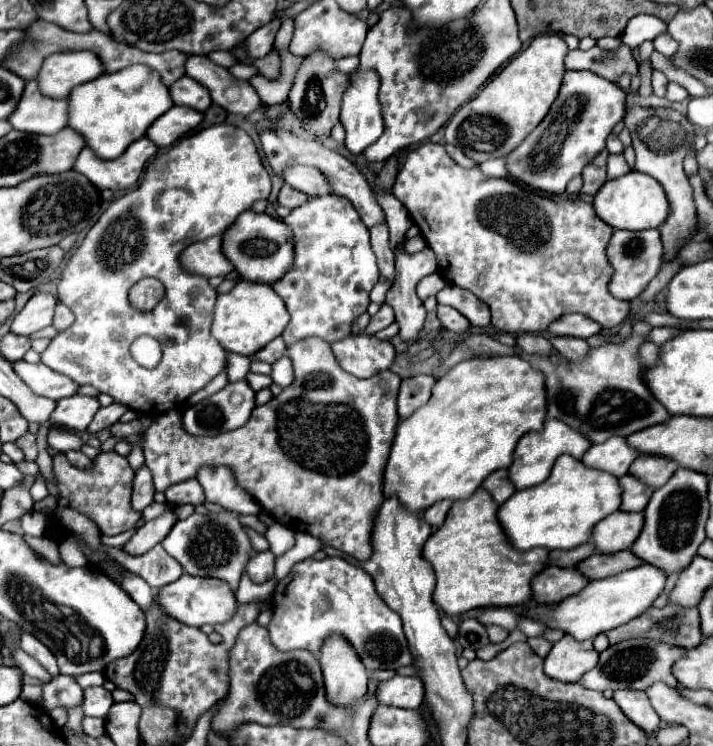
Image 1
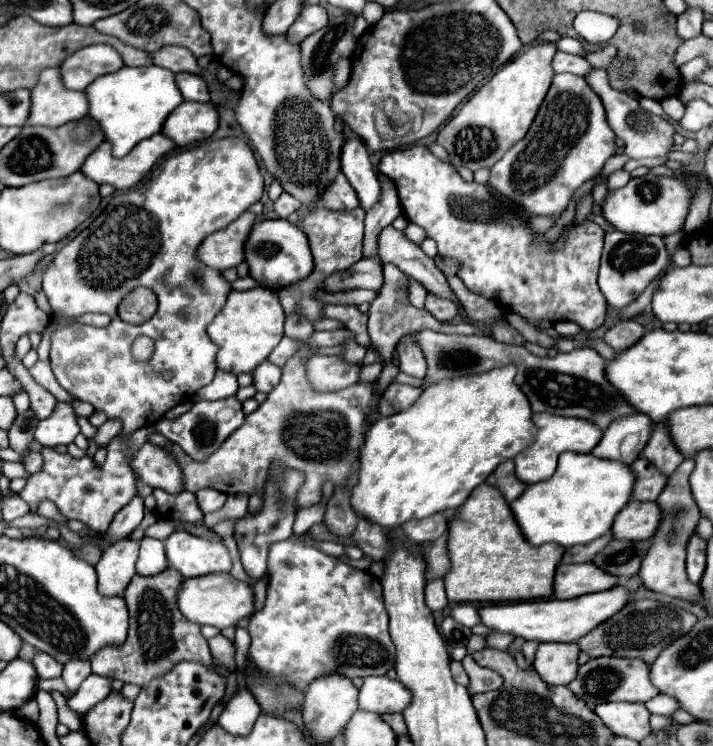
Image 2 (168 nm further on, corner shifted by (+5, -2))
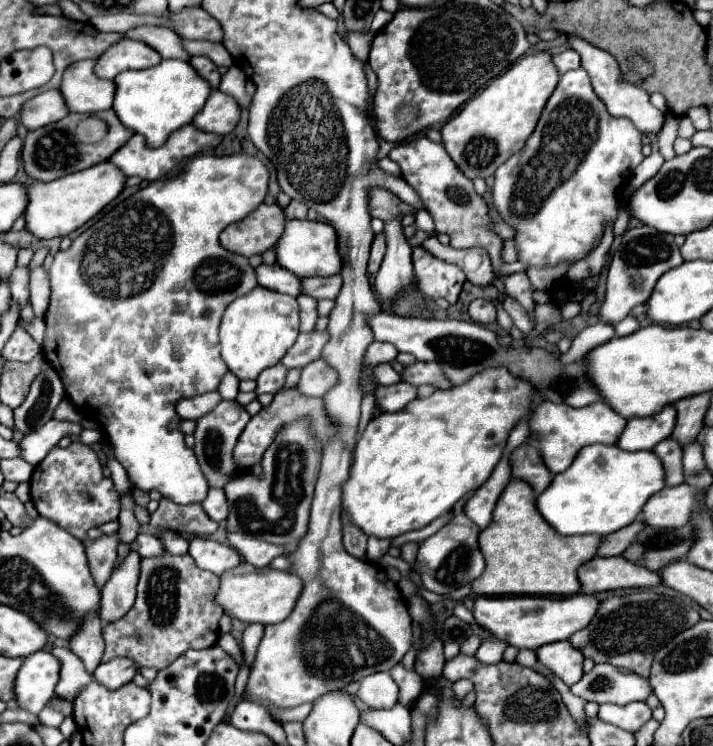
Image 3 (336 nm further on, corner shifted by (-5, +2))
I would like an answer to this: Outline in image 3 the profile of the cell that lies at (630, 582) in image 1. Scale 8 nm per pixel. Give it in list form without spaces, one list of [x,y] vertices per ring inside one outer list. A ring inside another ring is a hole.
[[[574,594],[566,598],[542,598],[542,596],[512,596],[512,598],[476,598],[474,620],[482,628],[488,628],[496,638],[506,640],[516,648],[540,648],[550,642],[568,640],[574,632],[586,628],[596,616],[600,600],[588,594]]]

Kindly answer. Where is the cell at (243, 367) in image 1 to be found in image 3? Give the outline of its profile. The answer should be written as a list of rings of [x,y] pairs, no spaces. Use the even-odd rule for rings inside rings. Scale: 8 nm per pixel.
[[[226,372],[222,382],[220,382],[220,386],[218,386],[218,394],[222,398],[236,398],[236,394],[238,394],[238,382],[240,380],[232,372]]]

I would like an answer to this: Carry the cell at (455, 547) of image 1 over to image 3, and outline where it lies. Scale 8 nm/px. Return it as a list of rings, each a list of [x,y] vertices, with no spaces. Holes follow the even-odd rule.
[[[512,478],[496,502],[492,522],[480,530],[478,546],[486,560],[480,578],[472,582],[478,596],[572,596],[580,592],[576,570],[594,558],[600,536],[560,536],[538,514],[534,492]]]

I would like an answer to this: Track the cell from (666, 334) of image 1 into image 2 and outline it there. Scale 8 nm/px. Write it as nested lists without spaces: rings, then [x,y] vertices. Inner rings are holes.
[[[624,320],[624,322],[614,324],[614,326],[604,334],[604,340],[606,340],[616,352],[622,352],[622,350],[630,348],[632,344],[636,344],[644,332],[646,332],[646,330],[644,330],[642,324],[638,324],[638,322],[634,322],[634,320]]]

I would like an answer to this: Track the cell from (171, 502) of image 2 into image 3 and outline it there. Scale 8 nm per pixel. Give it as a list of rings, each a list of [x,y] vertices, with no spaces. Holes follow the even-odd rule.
[[[168,498],[160,500],[160,506],[154,514],[150,514],[150,524],[142,526],[144,532],[156,534],[156,530],[172,530],[172,532],[186,532],[190,536],[208,536],[214,534],[218,524],[208,518],[202,504],[174,504]]]

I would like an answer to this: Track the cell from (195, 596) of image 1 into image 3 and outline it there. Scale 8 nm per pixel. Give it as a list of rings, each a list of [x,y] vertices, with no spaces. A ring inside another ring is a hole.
[[[242,562],[240,566],[226,570],[220,576],[220,586],[214,596],[214,602],[226,614],[238,618],[240,622],[276,624],[278,620],[284,620],[292,612],[292,608],[300,596],[300,588],[302,588],[300,580],[296,580],[296,576],[292,576],[288,572],[278,572],[272,568],[258,570],[258,568],[252,568],[250,564]]]

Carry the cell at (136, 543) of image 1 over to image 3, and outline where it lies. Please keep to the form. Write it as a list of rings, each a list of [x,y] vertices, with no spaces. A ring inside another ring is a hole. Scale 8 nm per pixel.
[[[130,550],[130,554],[124,560],[120,560],[120,564],[114,568],[112,576],[104,584],[100,612],[100,618],[104,622],[120,620],[132,608],[140,576],[140,560],[140,554]]]

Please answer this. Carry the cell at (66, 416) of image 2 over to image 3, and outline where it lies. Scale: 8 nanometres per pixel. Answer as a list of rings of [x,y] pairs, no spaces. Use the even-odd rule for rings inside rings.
[[[48,420],[40,430],[34,430],[26,434],[20,442],[22,448],[22,458],[36,466],[52,446],[56,446],[64,436],[74,436],[80,434],[82,426],[78,422],[68,422],[68,420]]]

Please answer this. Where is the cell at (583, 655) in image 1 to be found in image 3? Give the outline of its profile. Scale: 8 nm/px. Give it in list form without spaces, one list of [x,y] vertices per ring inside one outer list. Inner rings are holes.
[[[568,640],[566,642],[556,642],[556,644],[544,644],[544,648],[536,650],[538,662],[550,668],[556,676],[564,680],[564,684],[572,686],[580,680],[582,672],[582,652],[574,648]]]

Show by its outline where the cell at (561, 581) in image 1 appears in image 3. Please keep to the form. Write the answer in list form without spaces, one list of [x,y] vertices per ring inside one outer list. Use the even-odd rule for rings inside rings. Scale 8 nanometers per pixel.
[[[594,556],[578,568],[578,580],[584,594],[596,594],[624,588],[652,588],[660,584],[660,574],[636,568],[636,564],[628,564],[622,556]]]

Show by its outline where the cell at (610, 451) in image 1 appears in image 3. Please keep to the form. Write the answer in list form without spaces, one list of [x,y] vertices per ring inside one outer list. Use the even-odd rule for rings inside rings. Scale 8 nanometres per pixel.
[[[664,408],[664,412],[658,412],[648,418],[632,416],[626,422],[624,432],[618,438],[618,448],[622,450],[652,450],[660,440],[668,438],[668,432],[672,432],[672,424],[676,422],[676,410]]]

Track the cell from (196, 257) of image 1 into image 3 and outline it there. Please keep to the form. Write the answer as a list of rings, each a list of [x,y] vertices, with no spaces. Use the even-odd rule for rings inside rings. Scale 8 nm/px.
[[[260,204],[242,222],[226,226],[220,234],[220,244],[234,254],[254,256],[272,248],[284,228],[284,212],[278,204]]]

